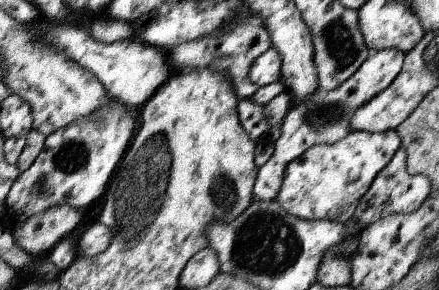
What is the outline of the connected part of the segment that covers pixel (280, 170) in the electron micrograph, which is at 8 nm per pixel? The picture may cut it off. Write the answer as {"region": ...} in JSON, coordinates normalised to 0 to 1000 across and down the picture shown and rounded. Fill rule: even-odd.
{"region":[[[875,169],[847,179],[820,224],[820,234],[772,300],[738,314],[724,297],[718,328],[692,352],[667,352],[638,441],[638,469],[624,497],[615,548],[588,583],[576,648],[576,676],[588,693],[624,690],[638,662],[654,566],[688,538],[720,500],[759,500],[788,476],[804,448],[800,403],[825,362],[843,352],[861,321],[879,310],[911,255],[925,183],[902,169]]]}

